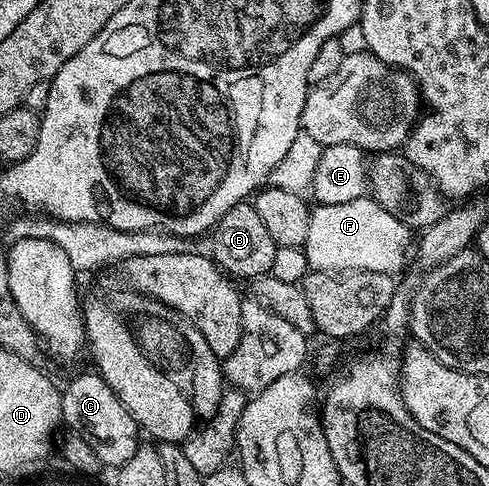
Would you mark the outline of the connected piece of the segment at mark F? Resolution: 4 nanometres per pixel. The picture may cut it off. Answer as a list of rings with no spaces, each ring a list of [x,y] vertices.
[[[364,195],[349,203],[316,204],[309,219],[309,239],[305,239],[302,249],[311,269],[334,273],[352,269],[399,275],[404,272],[403,264],[409,261],[407,244],[410,241],[412,244],[412,230],[401,223],[401,219],[389,215],[389,211],[370,196]]]

